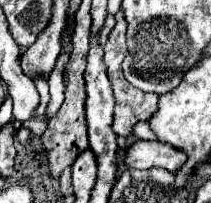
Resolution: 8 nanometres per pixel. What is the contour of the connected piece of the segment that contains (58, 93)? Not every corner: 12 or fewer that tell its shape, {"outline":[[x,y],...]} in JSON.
{"outline":[[72,30],[62,34],[62,52],[48,76],[48,120],[64,102],[64,70]]}

